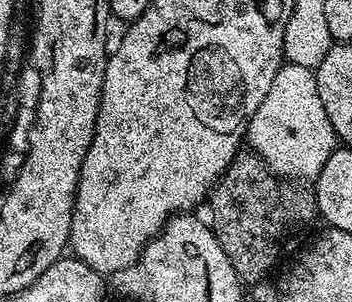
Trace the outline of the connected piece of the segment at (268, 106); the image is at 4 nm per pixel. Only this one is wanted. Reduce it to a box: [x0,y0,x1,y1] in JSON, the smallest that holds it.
[244,62,336,180]

